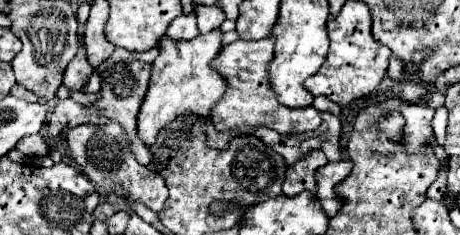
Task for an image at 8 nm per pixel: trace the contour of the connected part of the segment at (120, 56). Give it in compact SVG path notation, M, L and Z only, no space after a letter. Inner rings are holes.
M117 47L107 61L103 61L99 67L95 67L95 71L101 75L101 91L99 91L101 97L95 103L91 103L91 109L99 109L99 113L103 113L107 119L119 121L125 127L125 131L131 139L131 149L141 165L153 163L156 166L166 167L168 162L161 162L151 155L147 145L143 145L143 141L139 141L139 137L135 133L137 115L139 115L141 103L143 103L143 93L147 93L147 85L149 85L149 77L151 77L151 63L139 61L133 51Z

